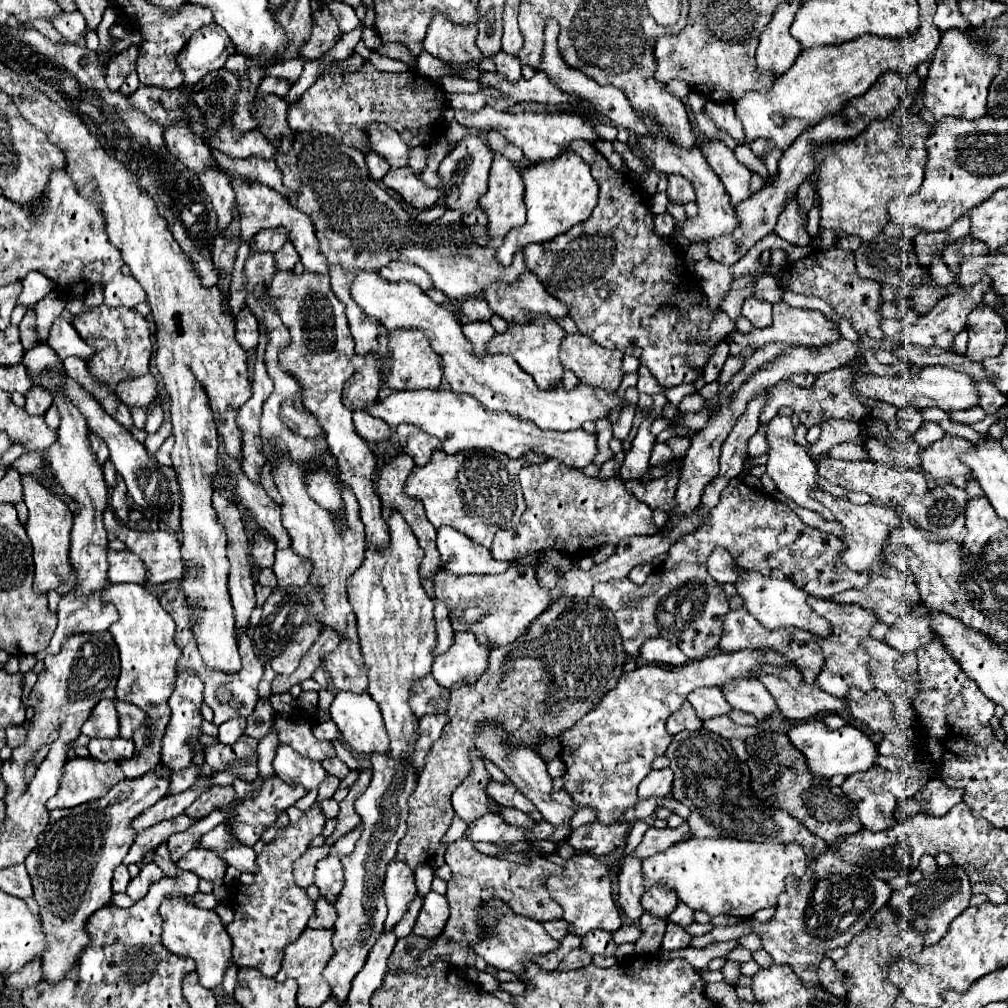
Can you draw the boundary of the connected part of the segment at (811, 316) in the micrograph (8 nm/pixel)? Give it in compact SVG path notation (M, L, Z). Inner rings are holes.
M786 302L774 304L774 324L764 328L764 330L752 330L750 334L740 334L734 332L730 336L732 342L740 346L752 346L752 348L764 348L770 342L782 342L788 346L824 346L834 340L838 340L840 334L832 326L832 322L818 310L802 310L802 308L792 308Z

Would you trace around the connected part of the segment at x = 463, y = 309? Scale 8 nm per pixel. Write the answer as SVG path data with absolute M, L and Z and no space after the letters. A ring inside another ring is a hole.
M482 296L478 298L466 298L460 306L460 322L472 322L472 320L488 320L492 312L486 306L486 300Z

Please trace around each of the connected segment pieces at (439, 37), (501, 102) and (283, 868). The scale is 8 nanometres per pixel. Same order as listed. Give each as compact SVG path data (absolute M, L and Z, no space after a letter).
M444 20L434 22L428 28L424 50L446 64L454 66L464 66L470 62L474 64L482 58L482 52L474 42L476 32L478 32L476 26L456 26Z
M480 72L478 78L480 88L496 88L500 92L500 98L490 98L488 106L492 106L498 112L506 112L516 102L542 102L542 104L576 104L576 100L570 100L564 92L558 92L554 84L542 76L542 72L536 72L530 80L520 78L518 82L506 80L506 76L498 72Z
M314 804L296 824L288 824L278 830L278 836L264 846L258 856L260 872L254 876L254 884L236 886L234 890L234 922L226 928L234 946L232 956L236 966L256 968L264 976L276 976L284 946L294 942L302 930L306 930L306 922L314 912L314 902L306 896L304 888L294 884L292 876L292 860L300 858L310 842L324 828L324 814L320 804Z

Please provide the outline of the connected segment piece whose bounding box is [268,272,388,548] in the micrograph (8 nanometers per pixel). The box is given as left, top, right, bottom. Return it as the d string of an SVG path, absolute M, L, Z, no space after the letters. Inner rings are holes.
M278 272L270 282L270 304L280 314L290 332L290 344L278 354L278 366L298 380L302 388L302 404L310 410L326 432L330 452L340 464L340 476L350 486L360 504L360 518L366 526L366 540L384 548L388 544L388 528L380 514L380 498L374 490L372 474L376 470L376 458L370 452L366 440L362 440L352 424L352 412L342 406L342 386L352 376L354 368L350 356L354 352L354 338L348 328L344 304L330 288L328 274L314 272Z

